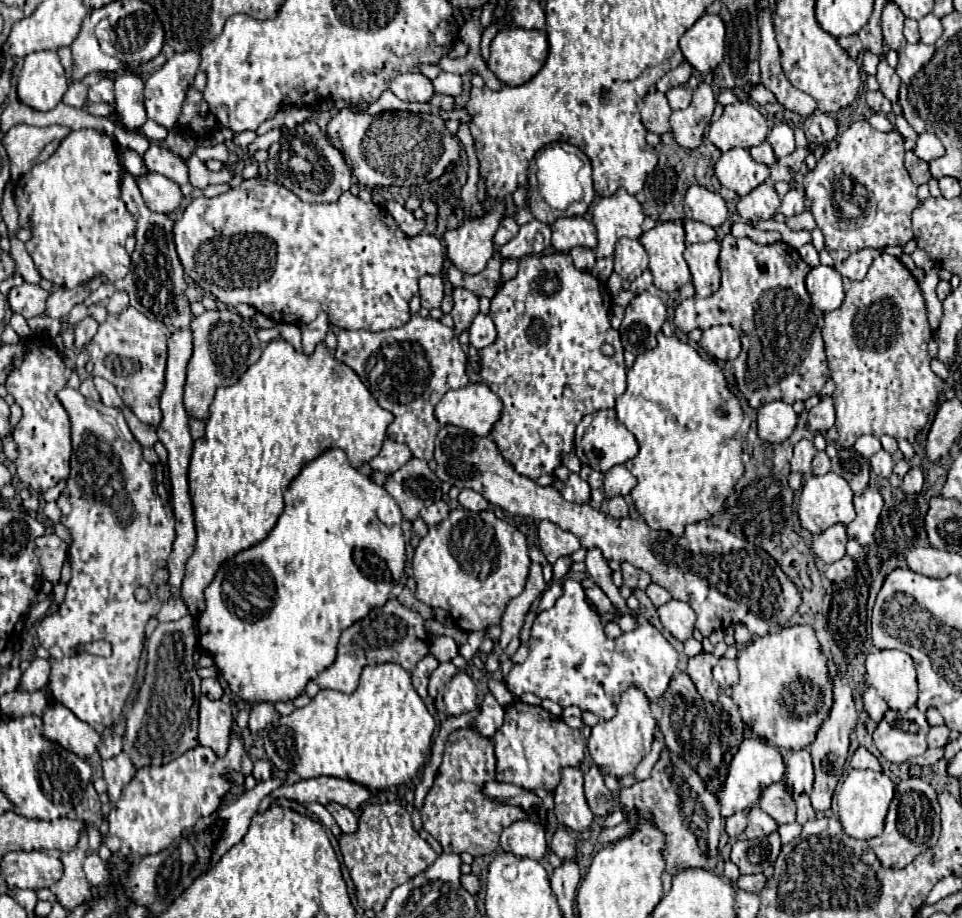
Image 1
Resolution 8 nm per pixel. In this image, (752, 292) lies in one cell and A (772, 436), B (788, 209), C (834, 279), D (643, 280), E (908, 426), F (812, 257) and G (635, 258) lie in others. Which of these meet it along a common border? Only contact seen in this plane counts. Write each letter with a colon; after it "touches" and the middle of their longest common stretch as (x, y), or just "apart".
A: touches (773, 401)
B: apart
C: touches (809, 295)
D: apart
E: touches (823, 346)
F: touches (802, 258)
G: apart

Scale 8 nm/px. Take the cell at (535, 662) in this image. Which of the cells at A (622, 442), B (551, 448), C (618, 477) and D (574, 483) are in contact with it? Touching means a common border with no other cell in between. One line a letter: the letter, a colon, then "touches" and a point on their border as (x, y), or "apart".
A: apart
B: apart
C: apart
D: apart

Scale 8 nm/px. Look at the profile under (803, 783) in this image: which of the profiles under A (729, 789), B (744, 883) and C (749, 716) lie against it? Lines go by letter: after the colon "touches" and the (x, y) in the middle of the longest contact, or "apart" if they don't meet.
A: touches (786, 767)
B: apart
C: touches (797, 749)

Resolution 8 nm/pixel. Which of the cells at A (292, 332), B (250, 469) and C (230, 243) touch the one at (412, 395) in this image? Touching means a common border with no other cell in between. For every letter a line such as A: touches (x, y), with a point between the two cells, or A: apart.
A: apart
B: touches (368, 391)
C: touches (375, 330)

